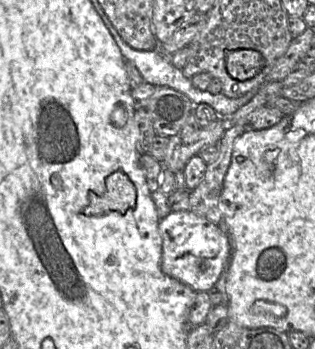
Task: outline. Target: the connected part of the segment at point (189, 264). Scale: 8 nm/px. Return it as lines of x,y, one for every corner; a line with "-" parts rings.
186,210
171,211
159,221
158,228
162,272
195,292
208,292
213,288
230,259
229,241
219,225

